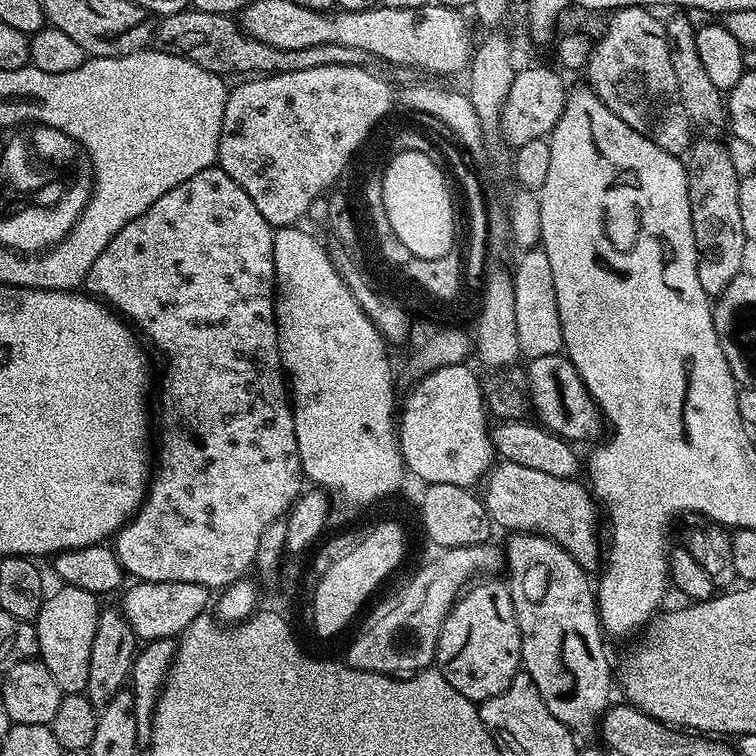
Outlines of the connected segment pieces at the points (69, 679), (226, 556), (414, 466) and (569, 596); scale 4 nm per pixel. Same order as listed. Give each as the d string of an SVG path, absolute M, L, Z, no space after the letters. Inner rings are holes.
M67 586L57 587L57 592L45 599L38 618L34 621L40 647L38 659L50 670L61 693L80 694L87 689L90 678L90 646L98 630L101 601L86 590Z
M213 166L186 178L174 190L162 194L150 210L138 214L134 222L122 226L118 234L98 254L90 274L86 274L83 287L95 299L104 301L125 320L131 322L139 331L144 331L143 339L153 344L165 356L164 364L168 369L160 380L160 473L151 477L148 491L136 515L116 533L114 547L116 556L125 573L137 581L150 582L194 582L206 586L209 590L223 590L228 585L241 579L247 568L253 567L258 550L258 538L270 522L281 519L288 509L296 503L302 491L302 469L298 442L294 434L293 405L286 395L286 376L280 362L280 335L276 332L276 271L274 270L274 246L272 245L271 224L262 218L262 210L250 202L250 194L234 182L218 166Z
M467 363L454 366L442 366L428 376L415 381L408 401L403 401L402 413L398 418L398 435L400 449L404 454L407 471L412 472L418 479L424 480L425 485L449 484L475 489L487 477L494 464L494 449L490 435L490 423L486 415L486 396L481 390L480 380L468 369Z
M515 532L511 533L506 542L506 550L504 549L504 562L507 568L508 564L508 585L511 594L511 601L514 602L515 618L518 622L518 630L522 638L522 654L520 655L520 663L523 671L530 674L530 678L534 682L534 686L538 686L538 694L542 694L542 702L546 702L546 710L550 710L550 714L554 714L554 718L558 718L558 722L562 722L577 737L583 736L595 737L598 732L598 725L605 711L613 703L612 684L614 688L614 668L608 665L608 652L604 649L604 640L606 641L606 633L600 626L599 612L596 608L595 589L592 582L589 582L587 571L578 566L578 562L570 557L569 552L552 539L546 539L545 536L538 535L533 532Z

